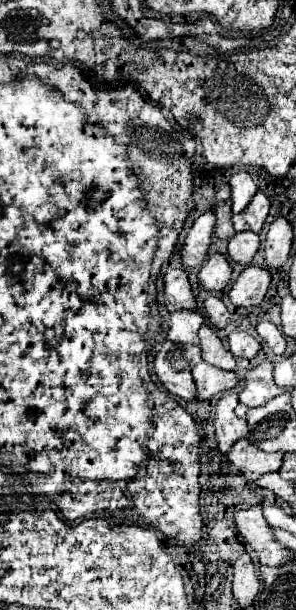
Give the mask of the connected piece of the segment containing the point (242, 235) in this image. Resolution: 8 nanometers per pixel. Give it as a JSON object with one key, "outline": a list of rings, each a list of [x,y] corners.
{"outline":[[[236,232],[230,240],[228,240],[228,254],[230,260],[238,262],[238,264],[250,264],[254,254],[258,252],[260,246],[260,236],[254,232]]]}

